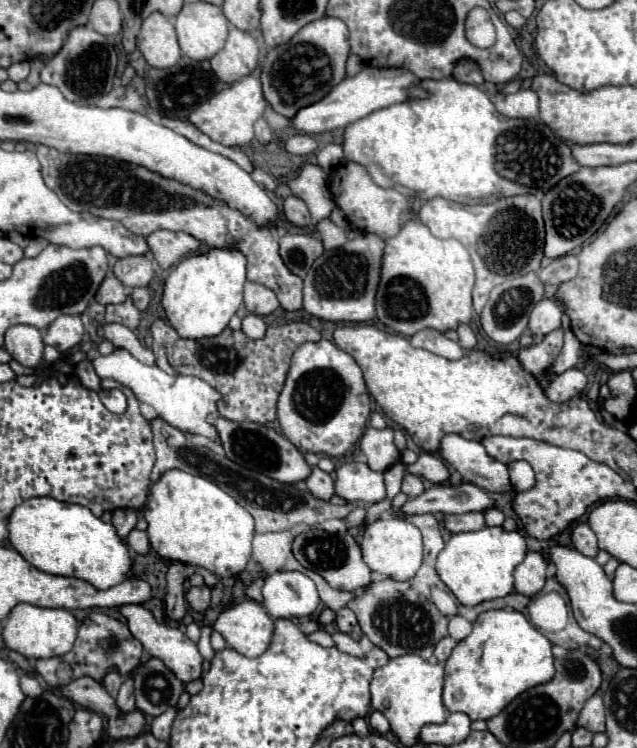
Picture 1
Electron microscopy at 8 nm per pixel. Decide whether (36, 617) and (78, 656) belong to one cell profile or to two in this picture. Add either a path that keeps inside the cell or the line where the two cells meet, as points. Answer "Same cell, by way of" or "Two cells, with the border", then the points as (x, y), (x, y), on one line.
Two cells, with the border (33, 661), (39, 659), (53, 658), (56, 656), (63, 656), (64, 654), (67, 654), (72, 649), (72, 646), (75, 644), (80, 623)

